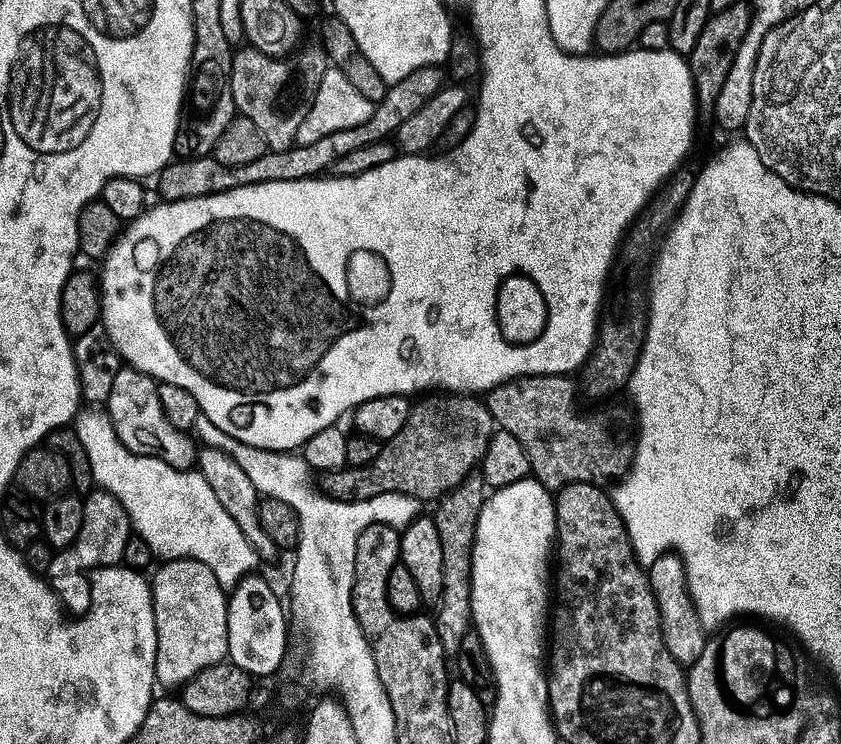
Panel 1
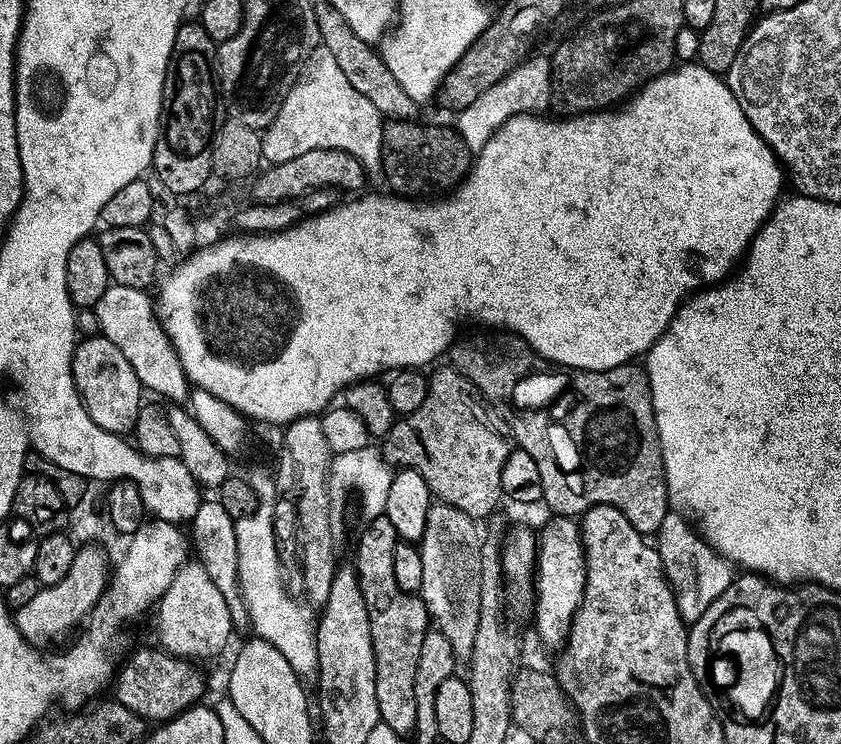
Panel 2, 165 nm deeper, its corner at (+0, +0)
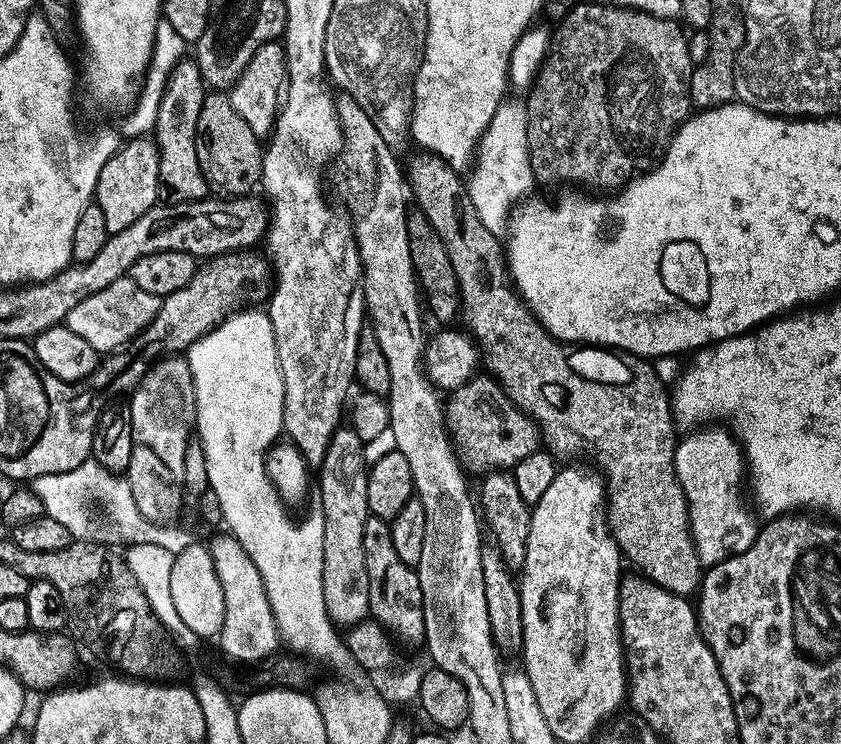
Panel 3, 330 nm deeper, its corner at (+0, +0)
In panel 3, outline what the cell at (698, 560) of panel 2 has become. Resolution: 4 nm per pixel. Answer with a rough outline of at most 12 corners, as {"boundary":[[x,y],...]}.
{"boundary":[[724,426],[676,445],[705,569],[756,545],[744,449]]}

